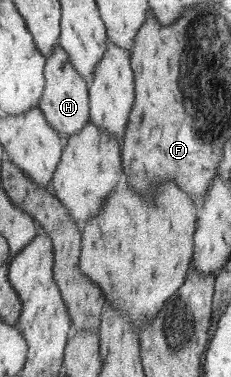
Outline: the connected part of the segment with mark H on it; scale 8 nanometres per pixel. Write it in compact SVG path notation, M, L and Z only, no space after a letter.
M59 43L55 45L55 54L47 58L45 75L47 87L44 88L39 107L51 122L51 126L55 127L66 141L70 136L81 132L81 129L91 120L90 85L72 63L70 54Z

